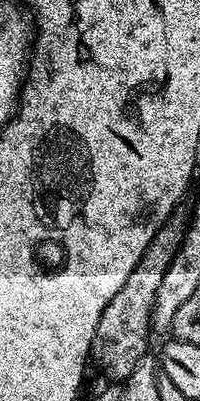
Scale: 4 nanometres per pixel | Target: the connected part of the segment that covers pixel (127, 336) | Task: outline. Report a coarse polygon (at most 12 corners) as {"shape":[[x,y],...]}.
{"shape":[[171,220],[112,296],[92,362],[125,383],[147,357],[150,317],[182,243]]}

